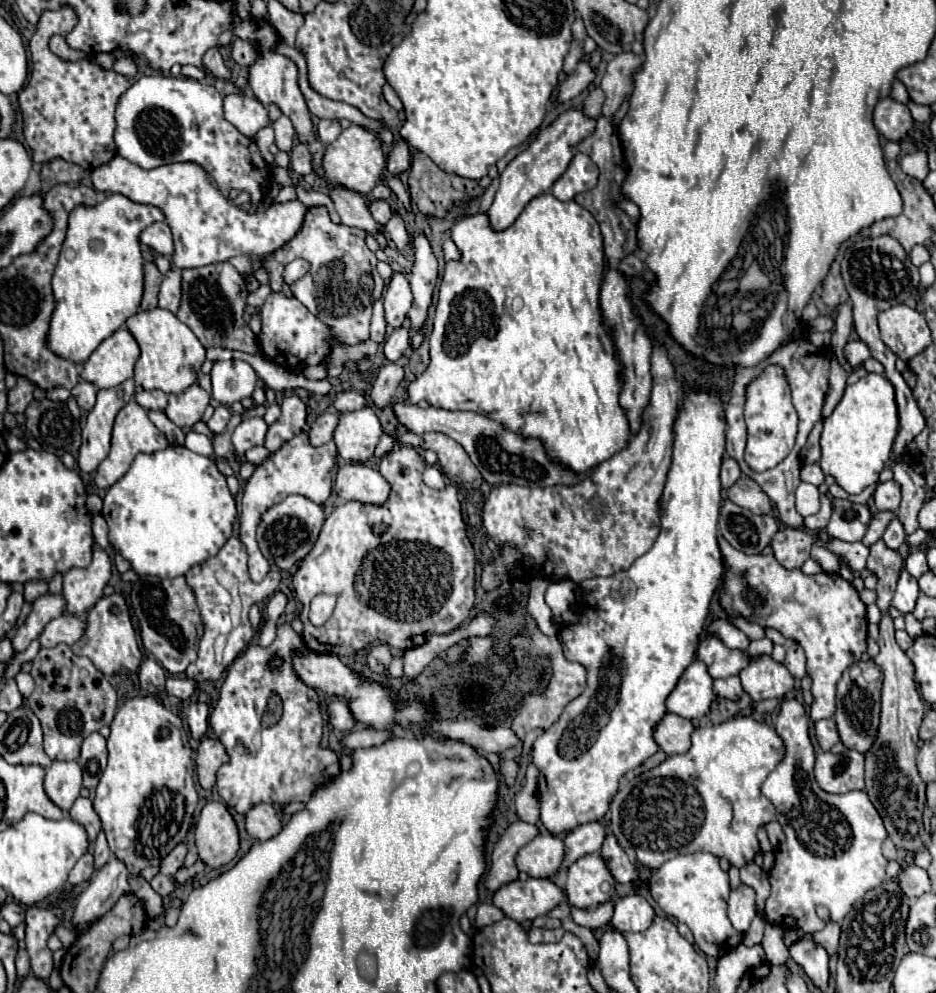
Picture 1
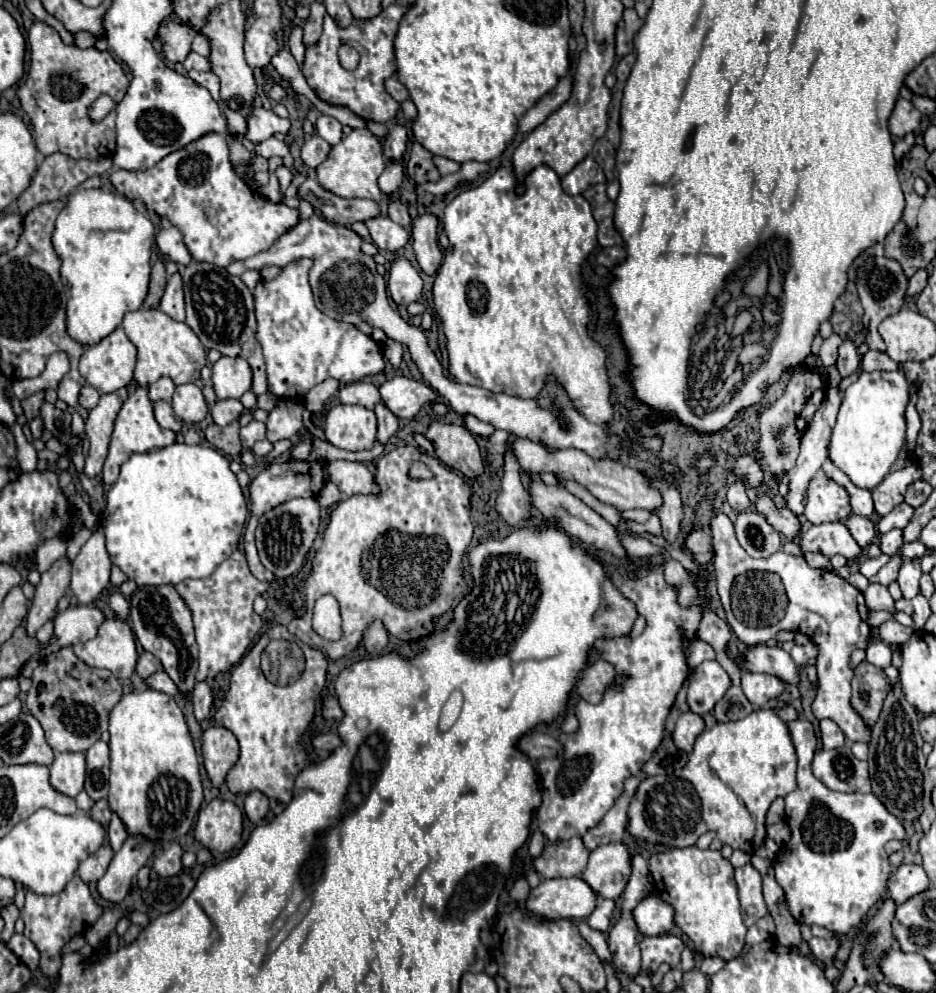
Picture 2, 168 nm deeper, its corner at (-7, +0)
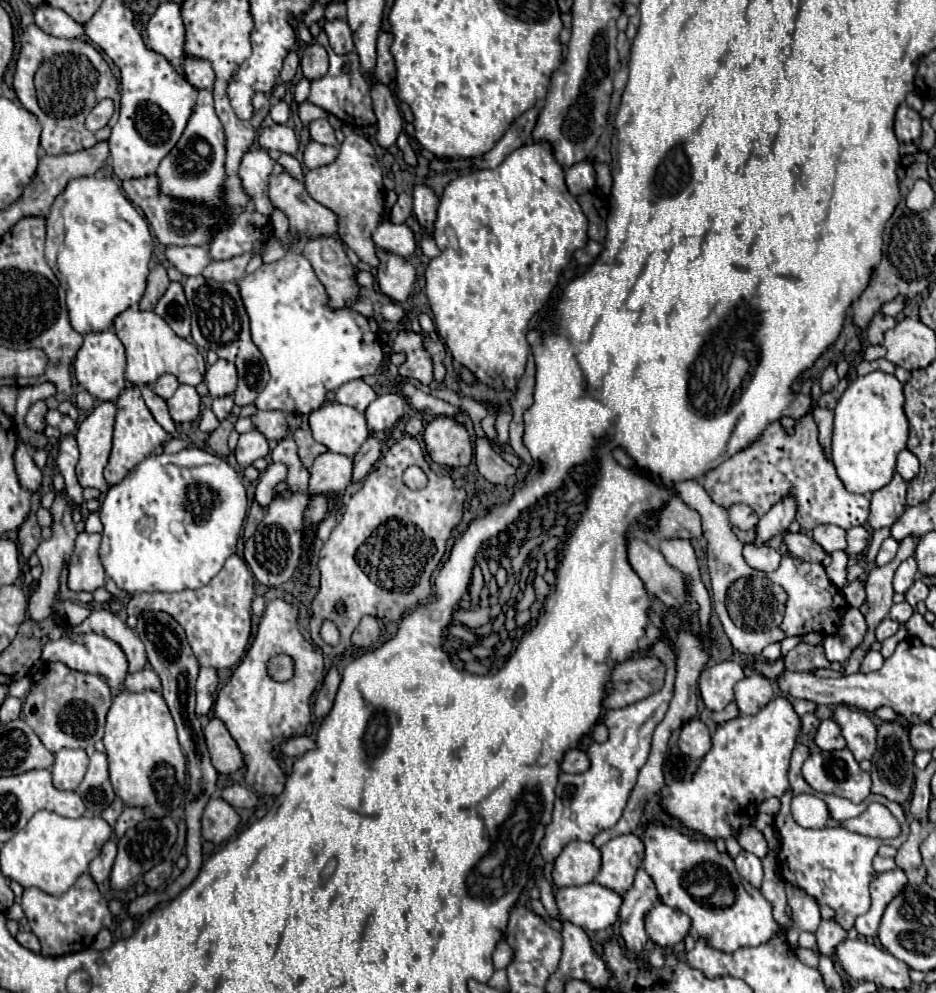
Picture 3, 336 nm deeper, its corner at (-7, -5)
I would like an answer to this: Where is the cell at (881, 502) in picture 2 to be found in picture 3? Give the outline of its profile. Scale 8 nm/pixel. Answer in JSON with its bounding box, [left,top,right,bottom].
[868,472,906,530]

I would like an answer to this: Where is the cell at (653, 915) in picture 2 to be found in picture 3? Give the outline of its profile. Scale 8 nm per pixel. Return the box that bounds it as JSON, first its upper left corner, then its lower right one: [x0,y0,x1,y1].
[646,904,690,948]

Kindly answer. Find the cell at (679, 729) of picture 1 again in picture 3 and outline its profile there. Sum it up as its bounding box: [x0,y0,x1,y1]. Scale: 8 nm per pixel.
[678,720,712,760]

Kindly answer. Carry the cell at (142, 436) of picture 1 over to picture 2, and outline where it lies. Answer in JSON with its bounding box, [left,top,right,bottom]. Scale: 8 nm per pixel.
[102,387,176,485]

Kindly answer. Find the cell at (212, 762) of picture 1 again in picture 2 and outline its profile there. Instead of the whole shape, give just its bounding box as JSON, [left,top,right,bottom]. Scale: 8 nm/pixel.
[202,727,240,787]

